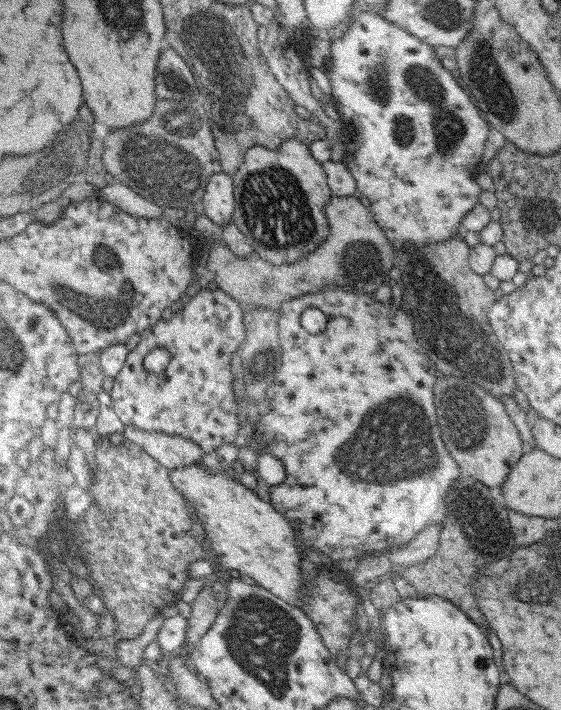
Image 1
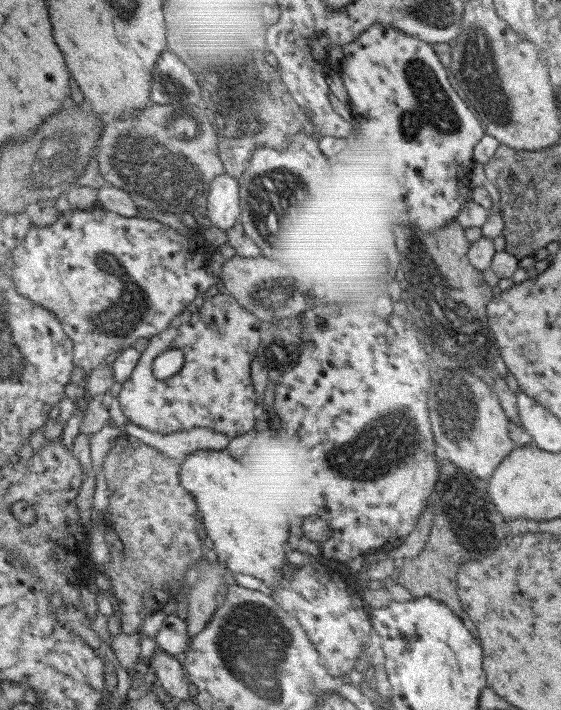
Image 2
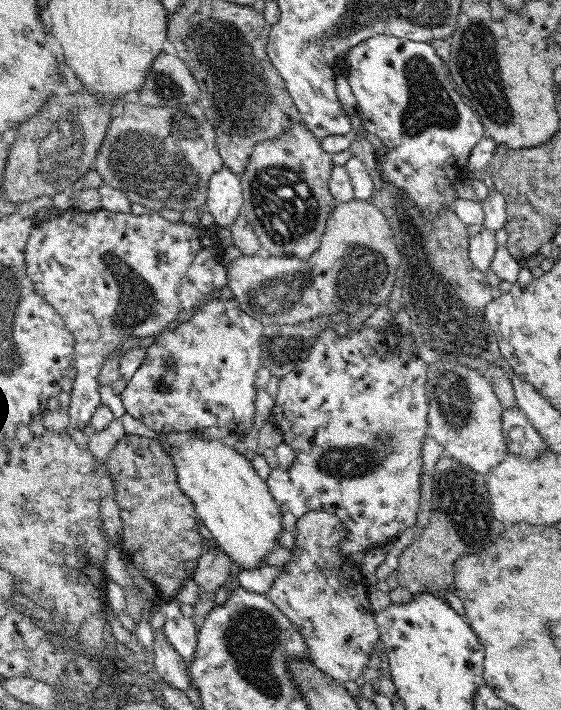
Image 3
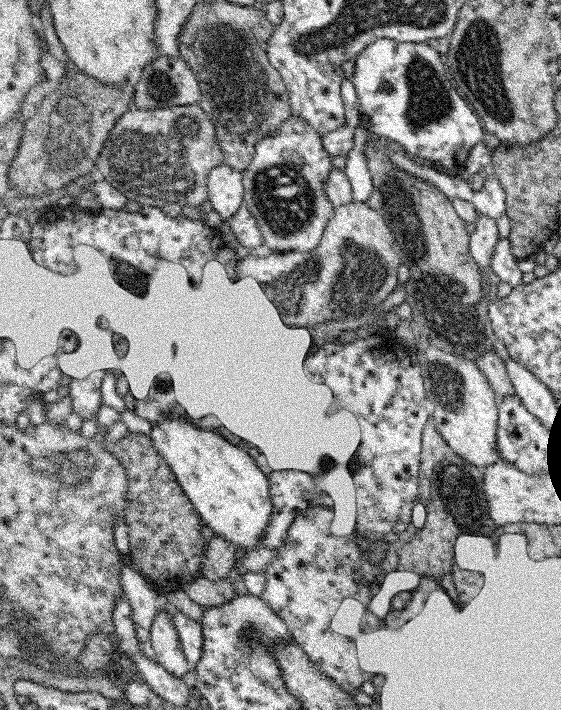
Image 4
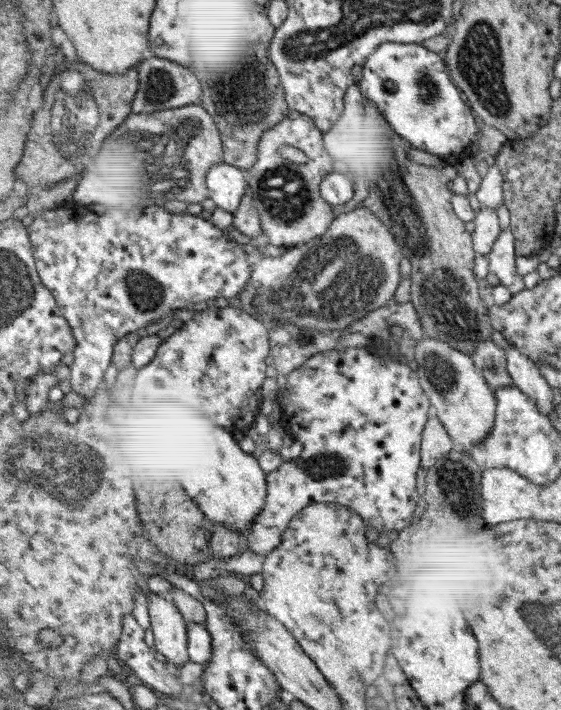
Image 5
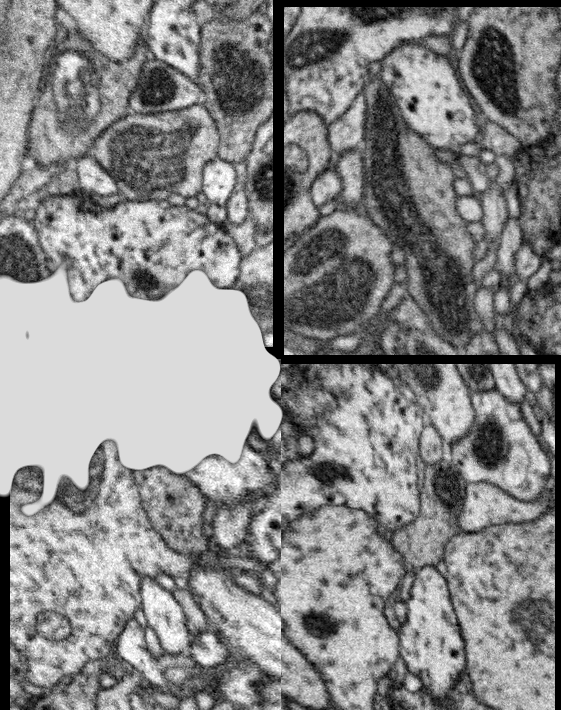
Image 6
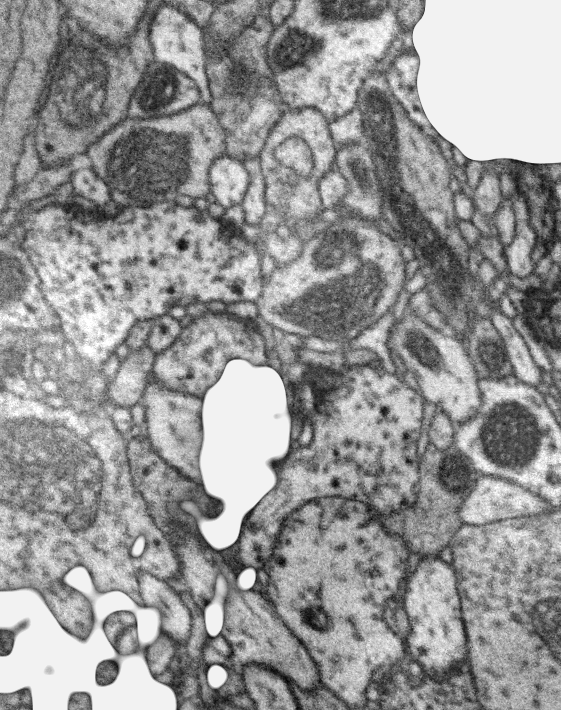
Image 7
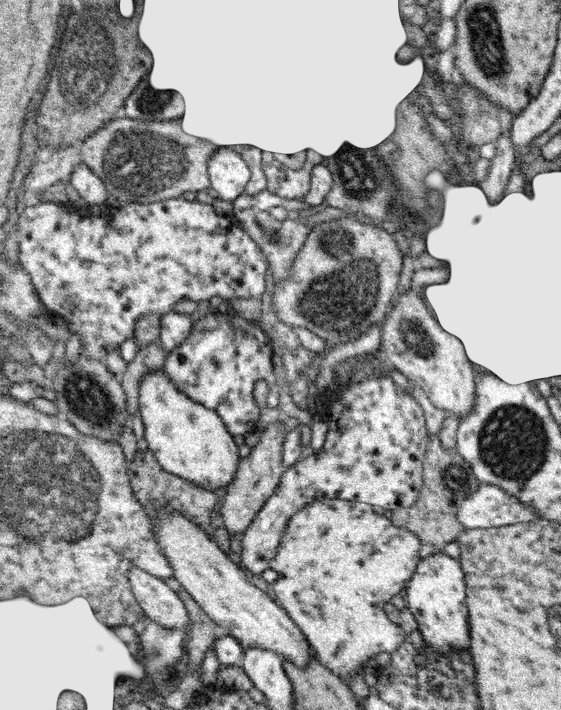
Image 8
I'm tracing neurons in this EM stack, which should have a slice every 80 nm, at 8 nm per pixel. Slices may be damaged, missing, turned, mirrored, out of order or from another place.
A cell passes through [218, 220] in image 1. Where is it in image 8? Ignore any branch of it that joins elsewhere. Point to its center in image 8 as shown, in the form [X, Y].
[230, 173]

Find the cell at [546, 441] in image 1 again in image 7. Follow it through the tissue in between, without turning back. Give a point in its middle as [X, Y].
[517, 350]

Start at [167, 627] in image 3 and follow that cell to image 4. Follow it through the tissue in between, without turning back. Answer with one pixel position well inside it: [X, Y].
[192, 635]

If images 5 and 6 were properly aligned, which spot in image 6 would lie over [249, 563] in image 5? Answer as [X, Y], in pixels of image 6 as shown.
[256, 563]

